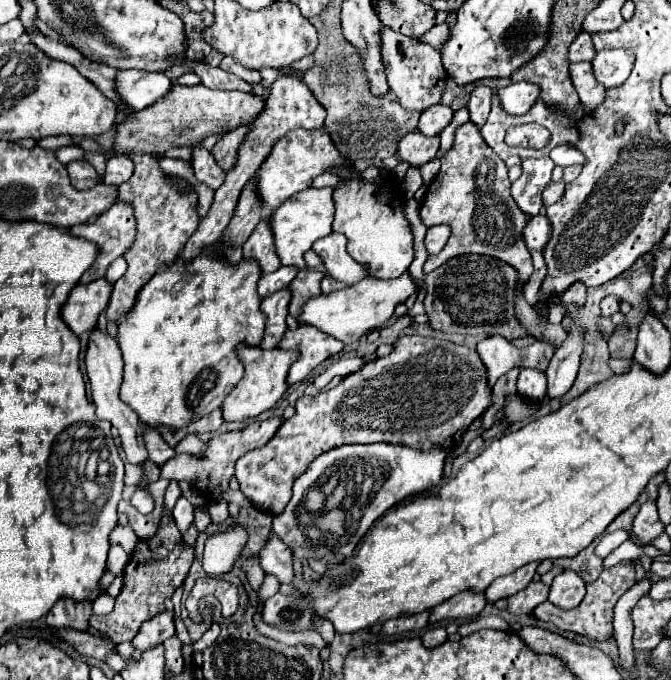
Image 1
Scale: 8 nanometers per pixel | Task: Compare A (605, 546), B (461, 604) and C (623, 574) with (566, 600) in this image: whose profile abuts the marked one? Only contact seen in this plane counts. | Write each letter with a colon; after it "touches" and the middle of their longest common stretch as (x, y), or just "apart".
A: apart
B: apart
C: touches (569, 608)

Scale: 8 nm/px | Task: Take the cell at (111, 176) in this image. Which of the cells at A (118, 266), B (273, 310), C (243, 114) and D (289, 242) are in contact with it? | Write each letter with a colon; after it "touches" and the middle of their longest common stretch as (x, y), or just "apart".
A: apart
B: apart
C: touches (119, 153)
D: apart

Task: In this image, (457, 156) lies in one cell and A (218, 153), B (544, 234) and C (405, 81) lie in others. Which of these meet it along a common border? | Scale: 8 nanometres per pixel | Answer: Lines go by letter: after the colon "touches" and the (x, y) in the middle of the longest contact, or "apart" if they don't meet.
A: apart
B: touches (523, 234)
C: apart

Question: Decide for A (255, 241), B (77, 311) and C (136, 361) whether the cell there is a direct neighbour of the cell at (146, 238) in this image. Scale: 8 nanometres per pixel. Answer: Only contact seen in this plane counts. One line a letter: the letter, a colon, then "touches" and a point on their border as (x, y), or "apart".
A: apart
B: touches (110, 296)
C: touches (139, 292)

